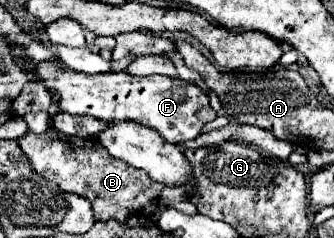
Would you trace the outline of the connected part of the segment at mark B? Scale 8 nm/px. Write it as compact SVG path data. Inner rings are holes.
M50 128L46 134L26 134L20 138L20 148L28 156L30 166L42 174L44 178L56 182L64 192L74 192L86 200L90 200L96 220L118 220L126 222L132 214L136 214L146 202L158 198L162 184L156 184L144 170L132 168L130 164L112 158L98 140L80 140L66 138L56 128Z

